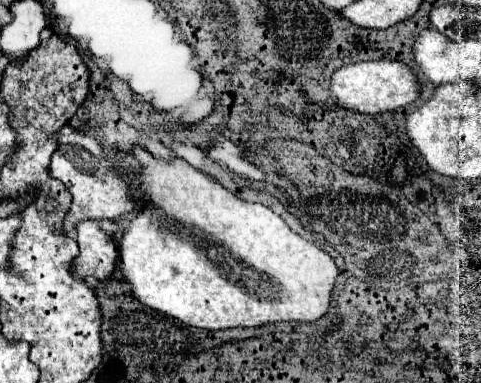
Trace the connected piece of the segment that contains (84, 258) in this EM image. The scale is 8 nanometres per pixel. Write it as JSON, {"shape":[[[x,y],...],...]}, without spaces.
{"shape":[[[80,222],[76,224],[76,242],[80,254],[72,260],[70,272],[78,278],[94,276],[98,280],[106,280],[112,274],[118,258],[112,236],[100,230],[96,222]]]}

